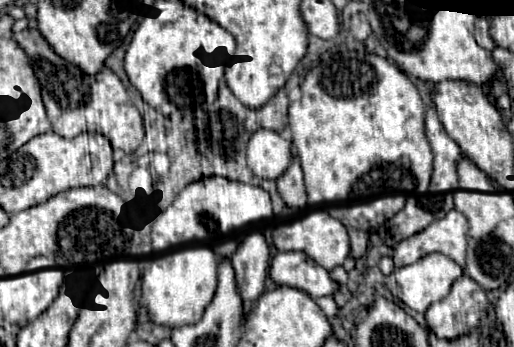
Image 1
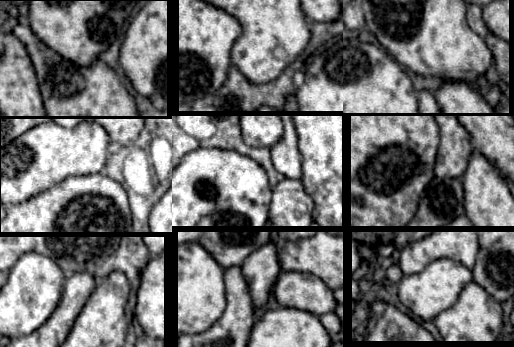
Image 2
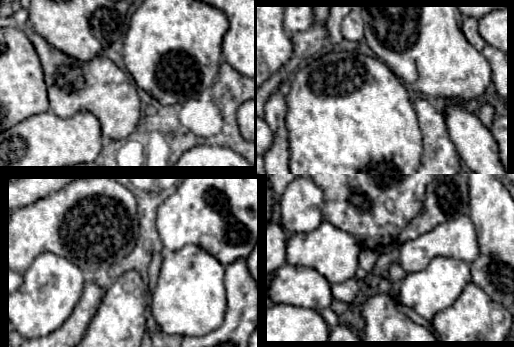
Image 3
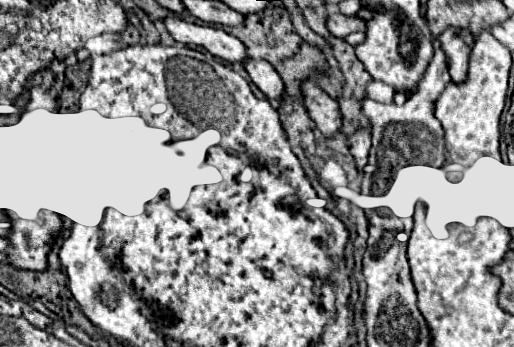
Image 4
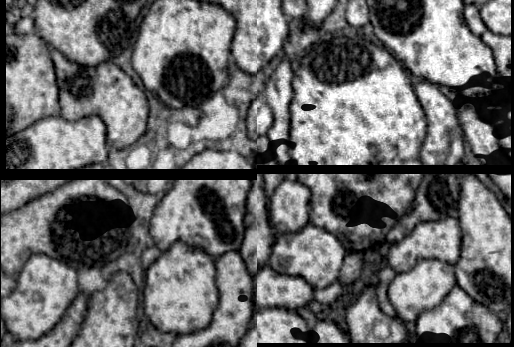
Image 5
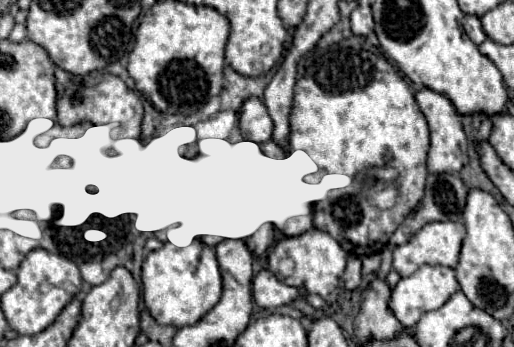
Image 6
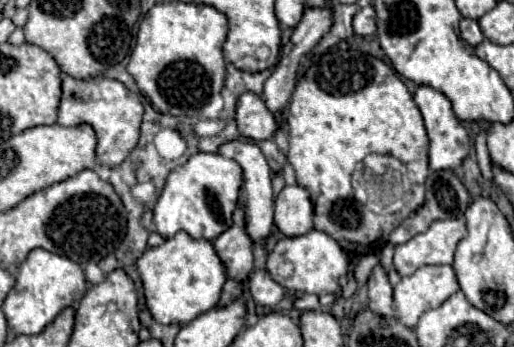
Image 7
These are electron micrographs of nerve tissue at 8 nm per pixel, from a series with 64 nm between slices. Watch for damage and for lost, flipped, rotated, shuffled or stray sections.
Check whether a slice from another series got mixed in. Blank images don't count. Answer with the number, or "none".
4

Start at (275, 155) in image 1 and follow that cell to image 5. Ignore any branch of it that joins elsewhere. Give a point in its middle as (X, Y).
(257, 117)

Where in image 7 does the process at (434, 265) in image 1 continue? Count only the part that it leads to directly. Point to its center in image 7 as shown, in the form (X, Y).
(428, 288)

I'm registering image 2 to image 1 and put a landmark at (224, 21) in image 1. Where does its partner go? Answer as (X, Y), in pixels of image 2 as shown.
(230, 8)

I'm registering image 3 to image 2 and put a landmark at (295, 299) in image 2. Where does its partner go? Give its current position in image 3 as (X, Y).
(299, 292)

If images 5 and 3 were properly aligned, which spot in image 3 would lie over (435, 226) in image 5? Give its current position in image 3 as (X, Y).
(448, 223)

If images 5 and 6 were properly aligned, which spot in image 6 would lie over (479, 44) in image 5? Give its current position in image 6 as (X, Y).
(482, 53)

